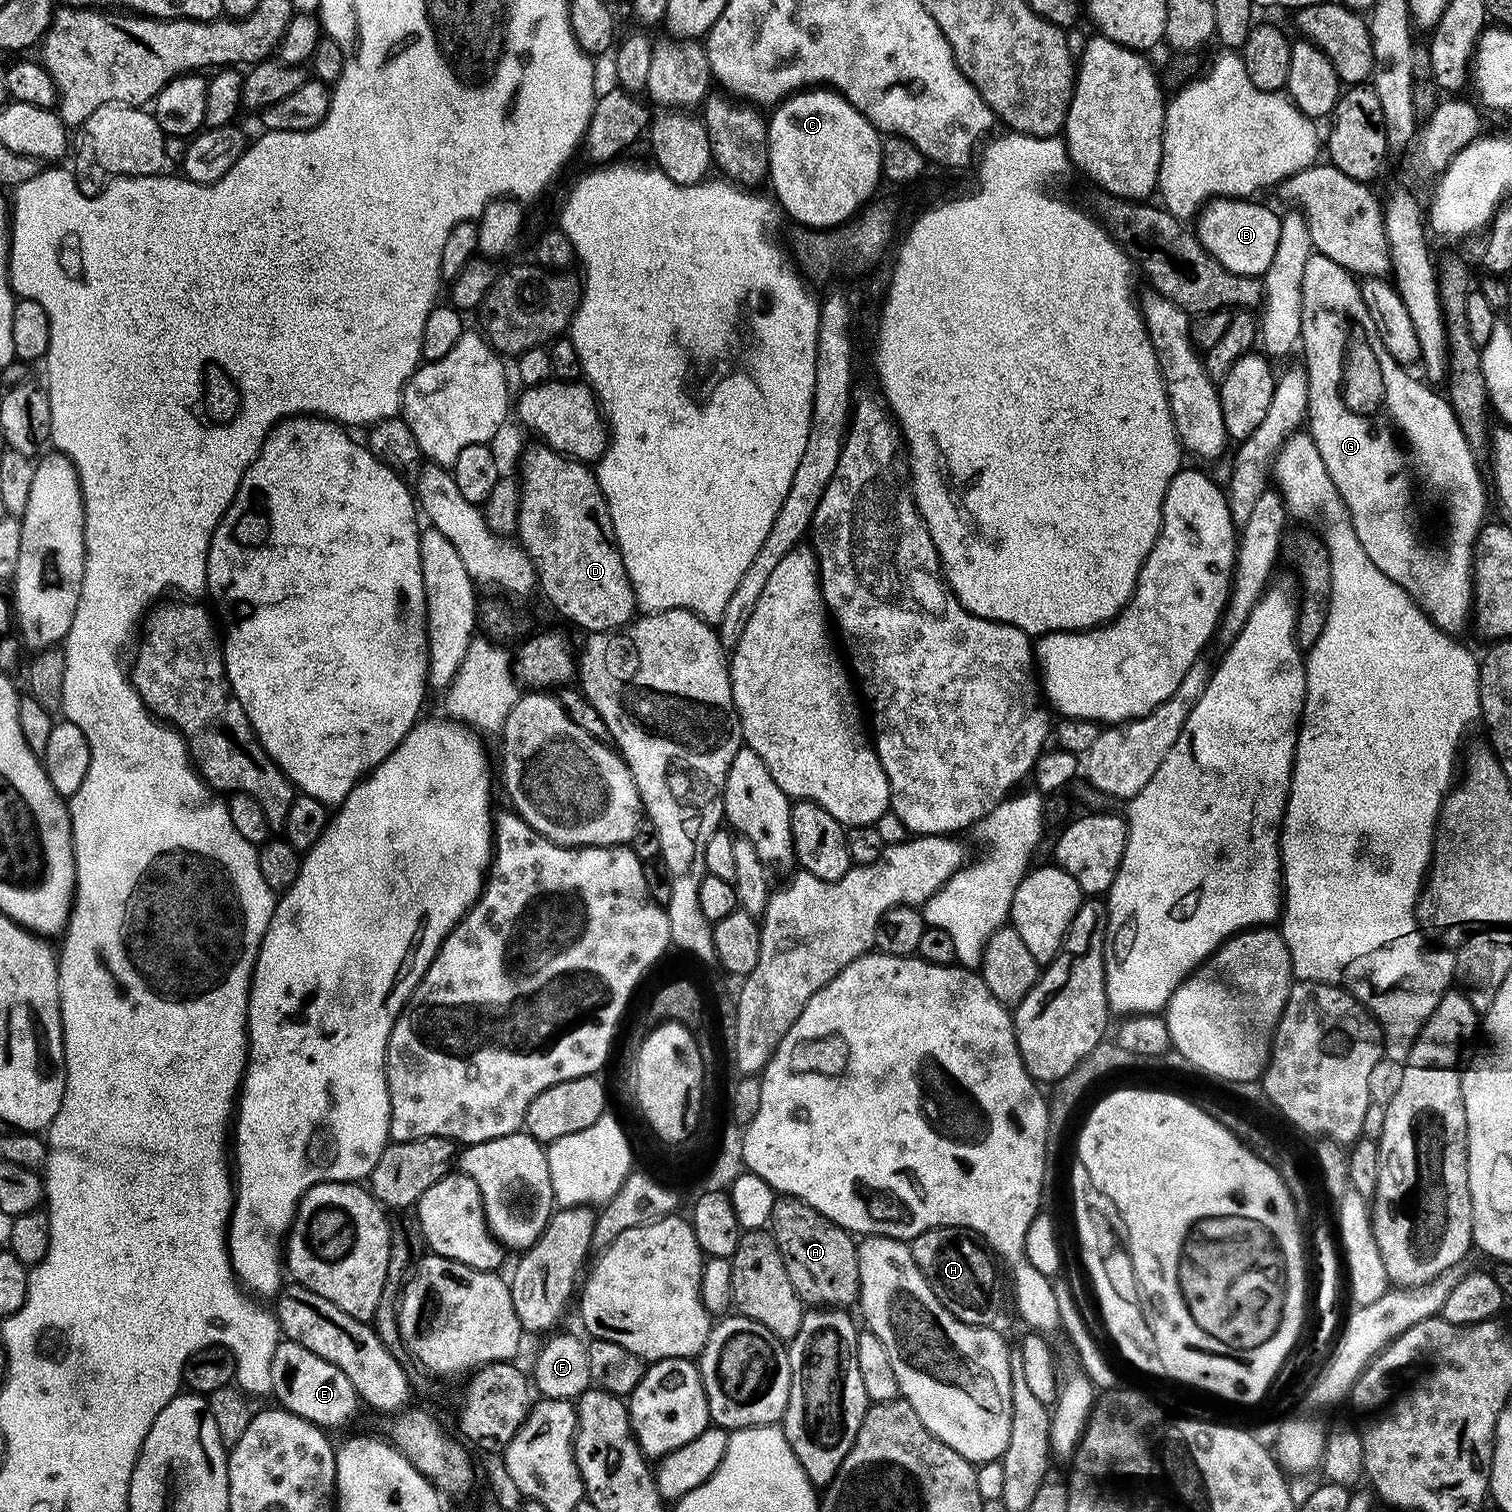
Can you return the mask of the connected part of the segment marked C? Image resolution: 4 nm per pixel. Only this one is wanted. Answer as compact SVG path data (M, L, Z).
M827 86L794 92L771 112L767 117L768 180L776 191L779 207L787 215L789 212L797 225L817 230L831 230L851 221L877 195L876 187L882 184L881 133L846 97Z

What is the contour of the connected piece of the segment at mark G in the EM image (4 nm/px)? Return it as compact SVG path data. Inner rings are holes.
M1314 254L1306 262L1306 270L1302 274L1302 326L1300 327L1300 344L1304 348L1302 366L1308 372L1308 414L1306 428L1312 441L1318 446L1318 454L1322 454L1322 462L1326 462L1326 470L1338 490L1338 494L1346 502L1350 510L1350 518L1354 522L1354 534L1358 534L1358 542L1362 542L1362 550L1370 557L1370 562L1386 574L1402 590L1406 590L1409 598L1444 632L1460 634L1464 623L1469 623L1470 613L1474 608L1474 589L1472 587L1472 557L1476 535L1486 523L1484 507L1488 504L1488 496L1484 493L1484 480L1480 477L1480 468L1476 465L1478 456L1472 452L1460 429L1459 422L1452 412L1452 407L1443 395L1435 392L1423 379L1415 380L1409 369L1395 361L1392 355L1382 346L1382 338L1374 326L1374 318L1370 318L1370 310L1366 310L1366 302L1362 302L1360 285L1357 277L1347 268L1338 266L1330 258Z

